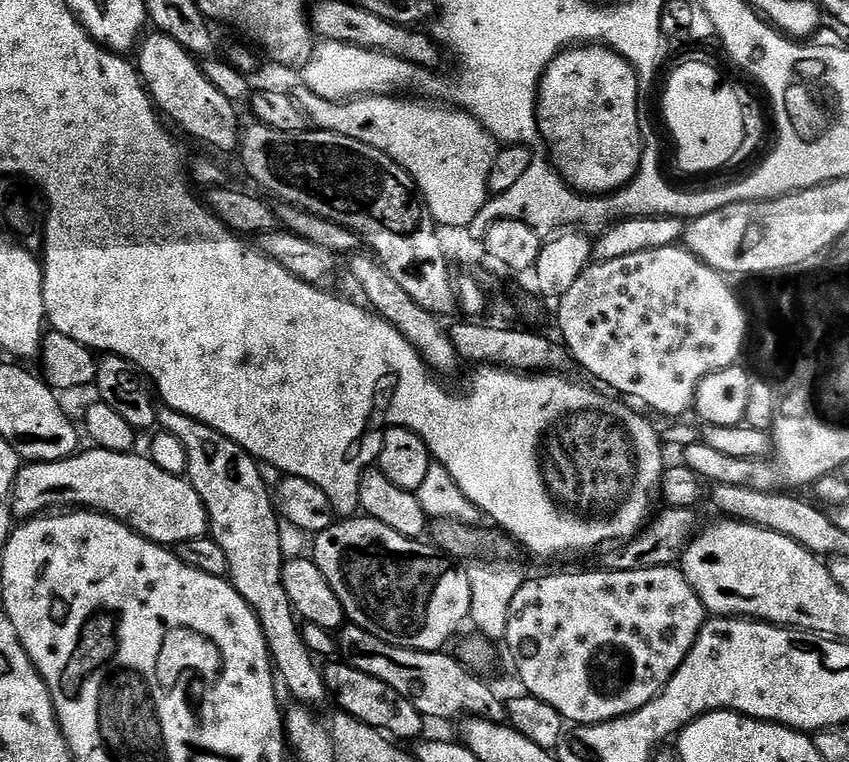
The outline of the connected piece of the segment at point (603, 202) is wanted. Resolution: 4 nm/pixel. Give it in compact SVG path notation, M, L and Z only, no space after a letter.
M530 166L521 174L518 182L514 182L514 186L510 186L510 190L493 195L485 203L479 214L479 219L484 220L485 225L489 225L495 220L514 218L526 222L526 226L530 226L535 232L552 234L557 230L584 226L580 224L592 224L596 219L607 217L608 214L604 211L606 205L608 205L607 199L593 198L591 195L581 194L576 189L568 187L560 179L559 172L551 167L536 168L536 166Z

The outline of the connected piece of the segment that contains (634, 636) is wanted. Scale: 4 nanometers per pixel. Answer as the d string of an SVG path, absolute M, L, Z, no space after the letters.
M679 567L599 571L525 579L510 602L503 638L524 683L523 691L554 706L565 721L576 726L606 724L646 706L682 666L706 622L704 604Z

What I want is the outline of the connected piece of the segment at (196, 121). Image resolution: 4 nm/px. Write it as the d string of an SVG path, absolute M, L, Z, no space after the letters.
M153 31L151 35L145 35L139 41L134 64L144 87L148 89L153 105L165 117L168 115L186 135L193 136L194 139L201 140L202 143L209 144L220 152L235 153L238 148L238 128L236 132L233 101L224 97L207 80L201 65L197 63L192 53L178 42L174 42L174 38L157 31Z

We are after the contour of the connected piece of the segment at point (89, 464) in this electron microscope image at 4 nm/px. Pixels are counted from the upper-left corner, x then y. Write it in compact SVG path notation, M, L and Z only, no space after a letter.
M93 447L91 451L81 451L74 457L55 460L52 464L25 463L16 476L12 493L13 517L36 518L49 510L102 512L105 516L121 520L127 528L132 528L139 536L165 546L175 546L187 540L199 540L209 531L208 511L204 508L202 498L198 498L194 486L188 483L183 475L166 473L144 454L136 456L137 454L132 452L110 452L98 447Z

